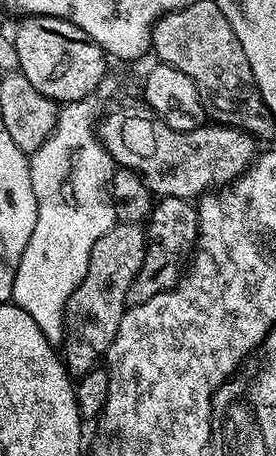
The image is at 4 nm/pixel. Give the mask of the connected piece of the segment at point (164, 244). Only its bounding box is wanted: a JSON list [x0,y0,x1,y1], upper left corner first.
[126,197,198,305]

